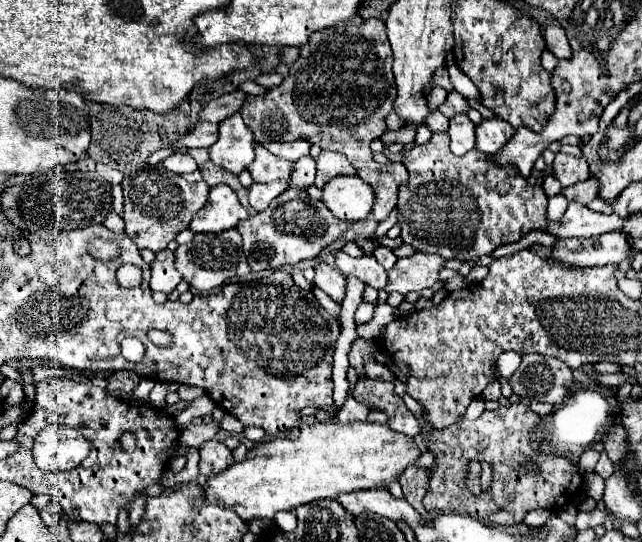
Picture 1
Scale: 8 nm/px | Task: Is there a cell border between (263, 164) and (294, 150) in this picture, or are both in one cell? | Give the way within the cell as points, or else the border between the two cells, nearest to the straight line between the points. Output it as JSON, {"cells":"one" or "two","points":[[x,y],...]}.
{"cells":"two","points":[[264,145],[265,148],[268,151],[270,151],[270,153],[273,153],[274,155],[281,157],[282,159],[287,159],[288,161],[293,162]]}

